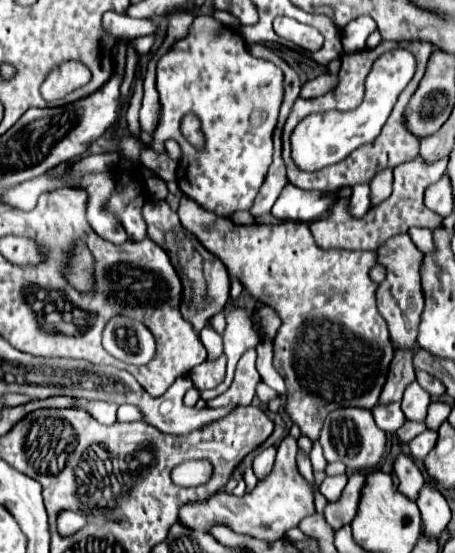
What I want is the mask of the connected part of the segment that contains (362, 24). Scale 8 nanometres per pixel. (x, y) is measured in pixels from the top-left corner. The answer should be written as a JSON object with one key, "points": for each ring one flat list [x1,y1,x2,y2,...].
{"points":[[357,17,349,25,345,25,341,39,343,39,343,49,345,53,355,53,365,49,367,37,377,29,375,21,371,17]]}

